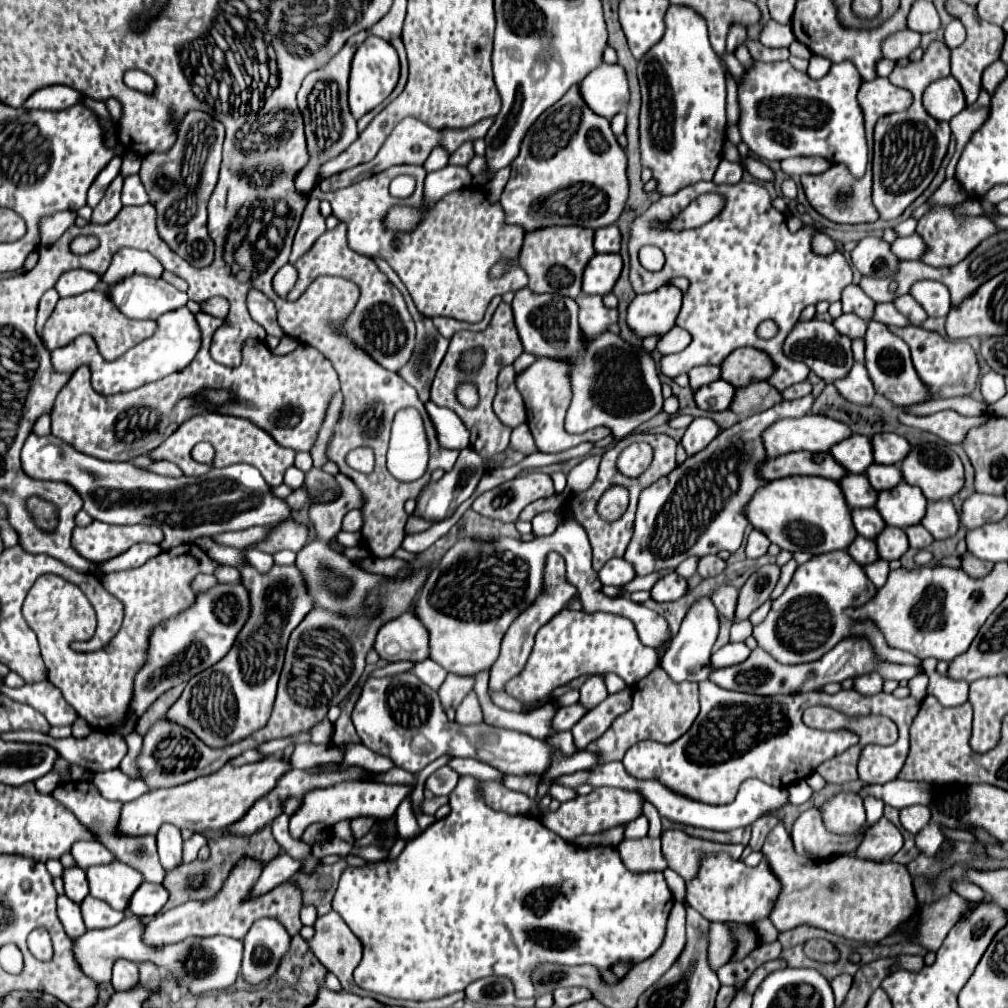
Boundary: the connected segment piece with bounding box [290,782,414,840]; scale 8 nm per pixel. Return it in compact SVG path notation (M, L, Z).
M352 782L352 784L340 784L330 786L324 790L312 790L312 794L306 794L302 800L302 808L290 818L290 836L296 840L302 840L304 830L314 824L322 822L326 826L332 826L344 818L358 818L358 816L372 816L372 818L390 818L400 802L412 794L414 786L410 784L382 784L382 782Z

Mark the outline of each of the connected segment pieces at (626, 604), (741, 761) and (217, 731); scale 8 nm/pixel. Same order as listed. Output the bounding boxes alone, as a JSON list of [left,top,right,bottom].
[[416,508,670,676],[622,680,920,806],[164,536,312,750]]

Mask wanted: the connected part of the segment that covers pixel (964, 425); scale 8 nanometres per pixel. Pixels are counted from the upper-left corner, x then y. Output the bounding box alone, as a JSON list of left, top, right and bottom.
[900,410,988,444]

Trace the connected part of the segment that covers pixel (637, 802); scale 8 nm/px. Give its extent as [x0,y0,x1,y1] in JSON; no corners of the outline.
[542,788,646,842]

